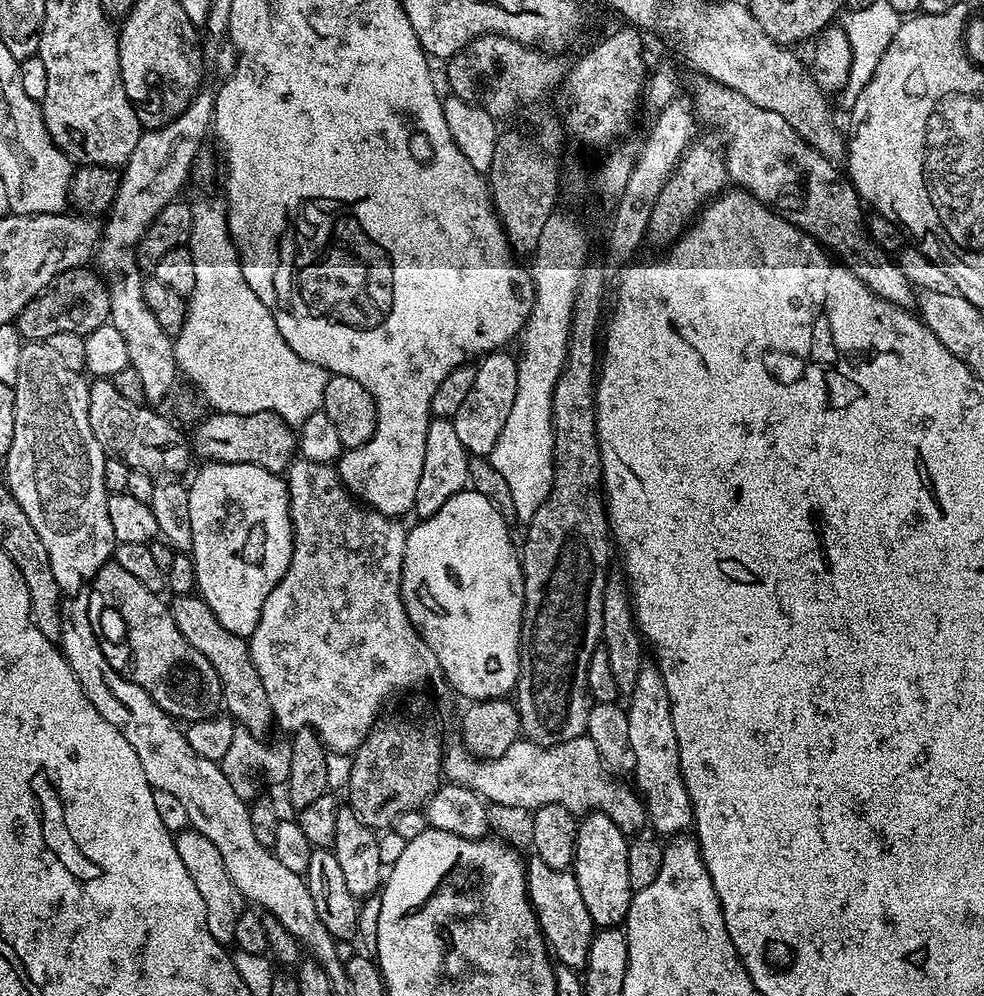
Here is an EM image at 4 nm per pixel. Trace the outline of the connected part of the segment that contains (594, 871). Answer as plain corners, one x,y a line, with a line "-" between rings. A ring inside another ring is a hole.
600,812
587,813
579,821
576,857
570,870
576,875
582,902
586,902
586,910
590,910
590,918
597,929
619,928
627,921
634,891
630,886
630,874
626,874
629,843
626,833

